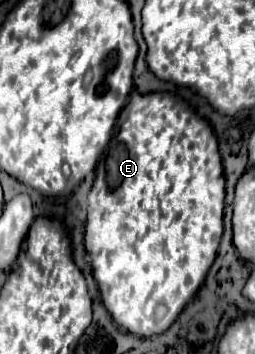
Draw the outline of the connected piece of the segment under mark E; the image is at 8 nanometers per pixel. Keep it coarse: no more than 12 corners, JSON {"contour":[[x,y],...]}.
{"contour":[[132,94],[88,194],[102,302],[166,332],[216,258],[210,124]]}

